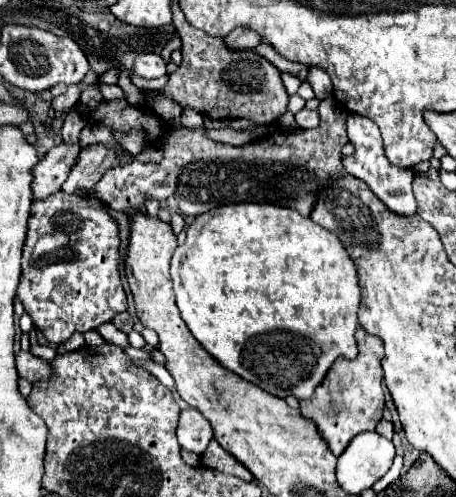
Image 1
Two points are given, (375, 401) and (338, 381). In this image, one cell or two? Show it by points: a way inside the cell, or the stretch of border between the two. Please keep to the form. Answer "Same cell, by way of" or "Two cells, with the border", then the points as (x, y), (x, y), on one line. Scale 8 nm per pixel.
Same cell, by way of (375, 403)

